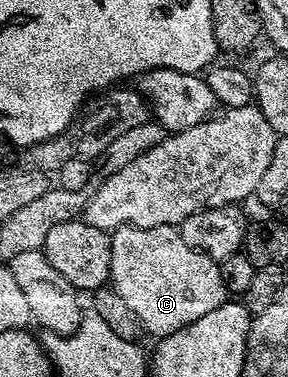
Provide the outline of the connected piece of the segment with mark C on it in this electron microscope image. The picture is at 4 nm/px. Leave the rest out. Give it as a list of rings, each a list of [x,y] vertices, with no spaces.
[[[120,226],[111,231],[111,235],[110,285],[122,300],[126,300],[149,335],[165,338],[229,301],[220,263],[190,248],[190,244],[182,240],[177,227]]]

